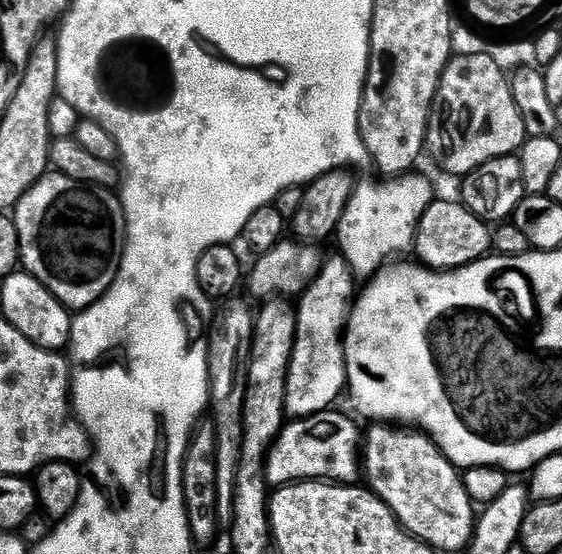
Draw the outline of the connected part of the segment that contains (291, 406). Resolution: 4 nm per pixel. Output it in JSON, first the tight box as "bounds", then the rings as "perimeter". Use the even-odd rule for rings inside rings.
{"bounds":[285,253,356,418],"perimeter":[[[332,253],[321,262],[317,276],[297,300],[296,333],[285,387],[285,409],[289,418],[310,417],[329,410],[347,386],[345,325],[356,295],[354,284],[356,278],[347,261],[341,254]]]}

